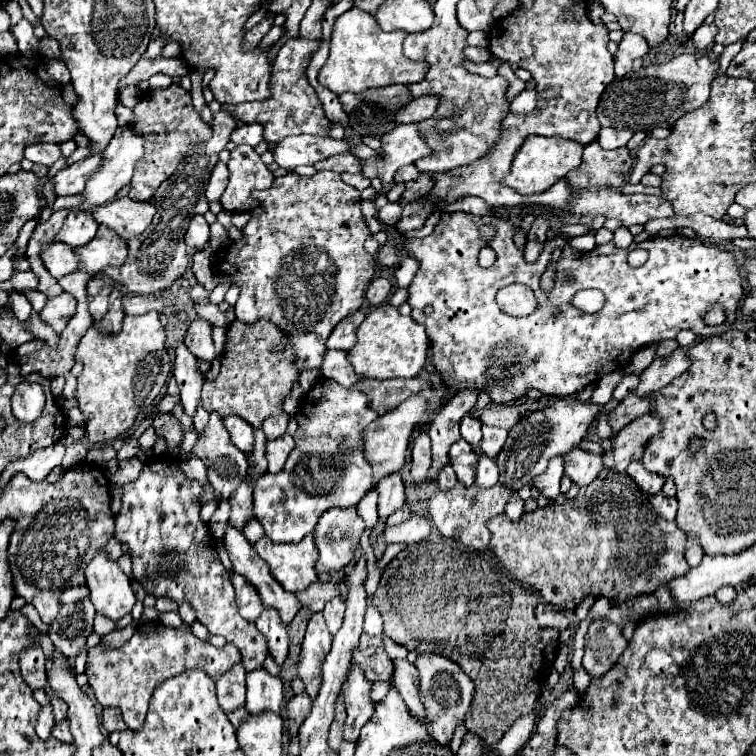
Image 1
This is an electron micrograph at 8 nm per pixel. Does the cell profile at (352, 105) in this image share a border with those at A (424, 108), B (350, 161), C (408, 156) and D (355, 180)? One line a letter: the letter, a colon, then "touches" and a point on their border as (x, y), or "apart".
A: touches (400, 110)
B: apart
C: touches (390, 131)
D: apart

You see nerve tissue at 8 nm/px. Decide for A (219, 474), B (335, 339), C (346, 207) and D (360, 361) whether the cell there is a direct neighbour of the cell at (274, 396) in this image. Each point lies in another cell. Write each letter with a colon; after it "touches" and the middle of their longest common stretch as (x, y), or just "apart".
A: touches (217, 414)
B: apart
C: touches (280, 331)
D: apart

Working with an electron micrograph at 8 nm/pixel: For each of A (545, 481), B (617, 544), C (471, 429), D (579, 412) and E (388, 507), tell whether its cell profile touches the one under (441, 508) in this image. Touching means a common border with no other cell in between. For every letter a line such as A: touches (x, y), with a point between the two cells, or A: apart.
A: apart
B: touches (489, 529)
C: apart
D: touches (506, 486)
E: apart

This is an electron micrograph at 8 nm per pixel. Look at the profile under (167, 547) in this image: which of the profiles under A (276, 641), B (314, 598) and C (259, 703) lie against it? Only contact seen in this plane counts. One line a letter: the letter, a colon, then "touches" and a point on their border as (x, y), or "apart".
A: touches (264, 637)
B: apart
C: touches (255, 669)

